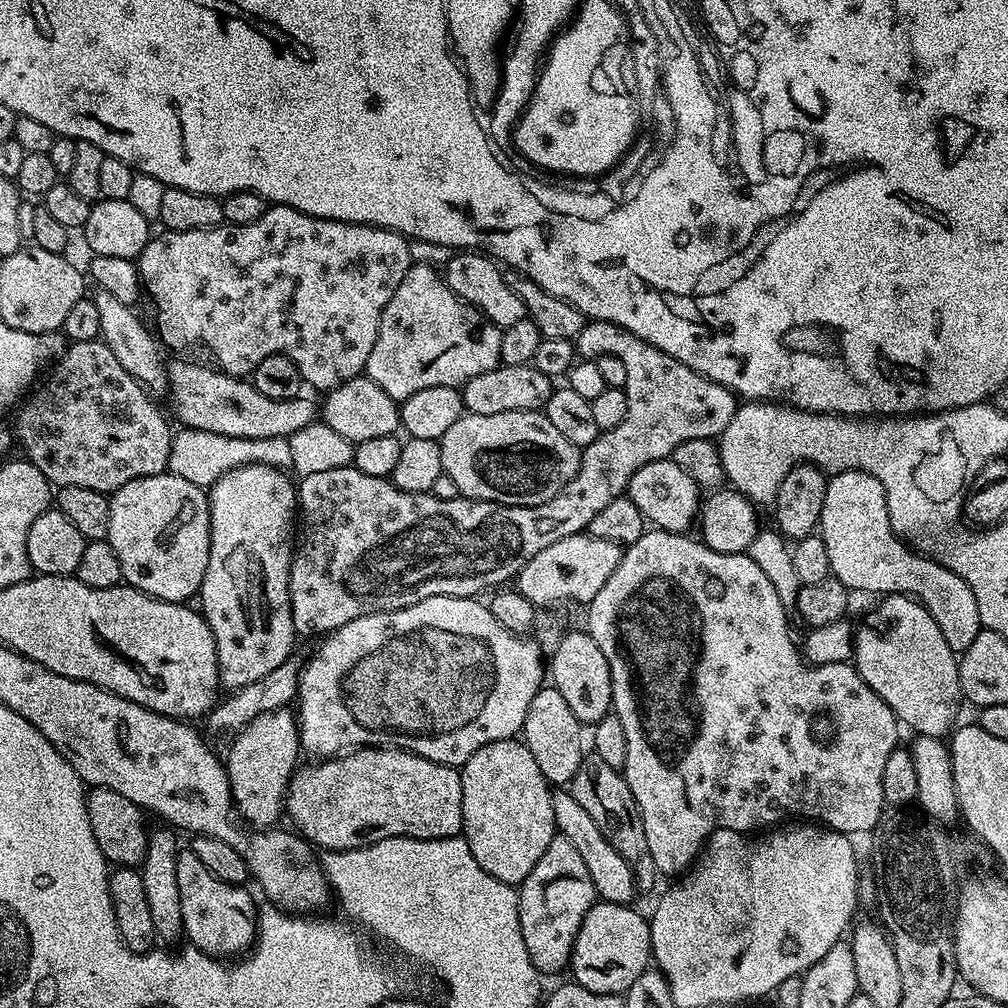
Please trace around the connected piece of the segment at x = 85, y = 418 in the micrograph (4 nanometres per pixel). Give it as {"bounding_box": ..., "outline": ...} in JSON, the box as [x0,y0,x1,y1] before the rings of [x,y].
{"bounding_box":[14,340,173,494],"outline":[[[103,340],[69,343],[48,374],[48,381],[41,383],[19,405],[14,440],[26,459],[42,470],[49,484],[57,489],[86,486],[86,490],[111,494],[134,478],[153,476],[167,469],[173,429],[168,429],[167,418],[160,413],[144,385],[122,370],[118,358],[114,358]]]}

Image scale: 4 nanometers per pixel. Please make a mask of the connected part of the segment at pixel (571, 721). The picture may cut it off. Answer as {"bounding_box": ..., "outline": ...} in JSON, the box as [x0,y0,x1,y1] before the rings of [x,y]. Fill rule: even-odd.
{"bounding_box":[522,686,586,785],"outline":[[[545,686],[534,694],[534,702],[530,702],[530,710],[526,710],[522,739],[530,754],[534,754],[534,762],[538,762],[538,770],[542,770],[549,785],[571,785],[572,779],[578,774],[586,759],[586,740],[580,737],[580,731],[580,720],[574,718],[574,710],[570,710],[566,698],[562,698],[556,688]]]}

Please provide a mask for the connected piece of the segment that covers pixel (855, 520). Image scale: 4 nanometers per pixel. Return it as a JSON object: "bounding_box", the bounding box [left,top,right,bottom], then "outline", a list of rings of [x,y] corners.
{"bounding_box":[818,469,983,653],"outline":[[[856,469],[829,477],[818,525],[826,545],[830,574],[850,592],[880,592],[879,595],[910,595],[918,599],[938,623],[942,638],[954,653],[970,648],[983,624],[974,590],[958,573],[933,557],[915,552],[890,526],[882,482],[872,474]]]}

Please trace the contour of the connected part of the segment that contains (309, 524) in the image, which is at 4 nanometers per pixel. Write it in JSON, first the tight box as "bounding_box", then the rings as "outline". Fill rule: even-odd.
{"bounding_box":[290,320,738,638],"outline":[[[593,320],[585,323],[584,329],[576,336],[574,343],[577,357],[595,361],[599,356],[613,356],[614,358],[622,358],[623,364],[626,365],[626,391],[630,397],[630,424],[631,427],[636,427],[636,452],[608,452],[605,454],[604,460],[597,462],[596,468],[581,467],[579,473],[572,480],[570,490],[560,492],[554,498],[550,498],[550,502],[546,502],[542,506],[510,506],[489,500],[470,500],[467,498],[443,500],[433,496],[431,492],[401,492],[399,488],[393,485],[391,479],[374,474],[362,474],[362,470],[358,470],[355,466],[326,470],[319,474],[303,477],[298,484],[298,547],[292,557],[292,569],[290,570],[290,602],[292,603],[292,617],[294,618],[294,630],[297,637],[316,636],[315,638],[320,638],[327,633],[335,632],[337,628],[346,626],[346,622],[354,622],[354,618],[362,618],[375,612],[393,612],[399,608],[410,606],[414,602],[422,602],[422,598],[430,598],[431,596],[479,597],[481,595],[479,592],[486,591],[485,593],[487,593],[489,590],[503,585],[500,584],[503,580],[509,579],[508,581],[511,581],[522,571],[525,562],[534,558],[534,554],[538,554],[538,550],[546,550],[546,546],[551,546],[552,543],[558,542],[562,538],[585,531],[588,523],[594,518],[594,514],[606,510],[606,506],[610,506],[610,502],[614,502],[617,495],[627,489],[630,478],[639,468],[655,460],[669,459],[675,448],[680,446],[682,442],[688,442],[691,439],[712,440],[719,438],[722,430],[726,430],[726,426],[730,426],[730,418],[734,418],[738,407],[738,397],[735,392],[731,392],[726,386],[706,378],[694,370],[690,370],[690,366],[678,362],[678,358],[670,358],[670,354],[650,346],[650,342],[630,334],[630,330],[626,330],[614,322]]]}

